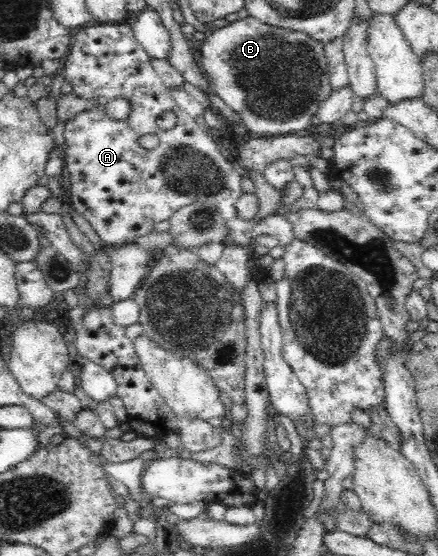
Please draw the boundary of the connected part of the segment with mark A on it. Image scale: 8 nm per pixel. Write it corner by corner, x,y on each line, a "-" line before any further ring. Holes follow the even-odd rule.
96,22
73,31
72,40
67,54
62,60
65,81
70,82
74,95
87,100
92,108
75,115
66,123
64,138
67,154
66,170
70,174
70,198
73,208
92,225
92,229
105,244
132,244
138,238
149,234
154,225
168,221
183,206
194,202
213,204
227,223
227,242
233,242
240,248
254,247
255,239
260,235
278,239
280,246
286,246
295,239
293,226
284,215
273,215
257,223
243,220
237,216
235,202
242,192
242,176
245,174
235,162
228,162
218,149
216,140
212,140
198,122
192,119
180,106
176,105
171,90
164,86
150,62
148,53
136,40
135,32
127,24
103,24
-
117,99
126,99
130,103
130,116
126,120
113,120
107,114
107,105
-
164,112
172,112
178,117
174,128
163,130
158,126
157,119
-
140,136
158,136
160,144
153,150
146,150
139,144

